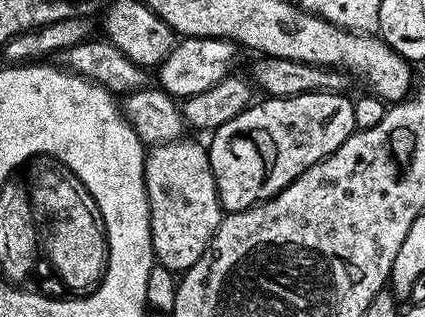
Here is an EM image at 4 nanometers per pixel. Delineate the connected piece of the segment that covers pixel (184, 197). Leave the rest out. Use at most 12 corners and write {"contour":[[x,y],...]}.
{"contour":[[207,147],[143,161],[155,263],[188,271],[225,214]]}

